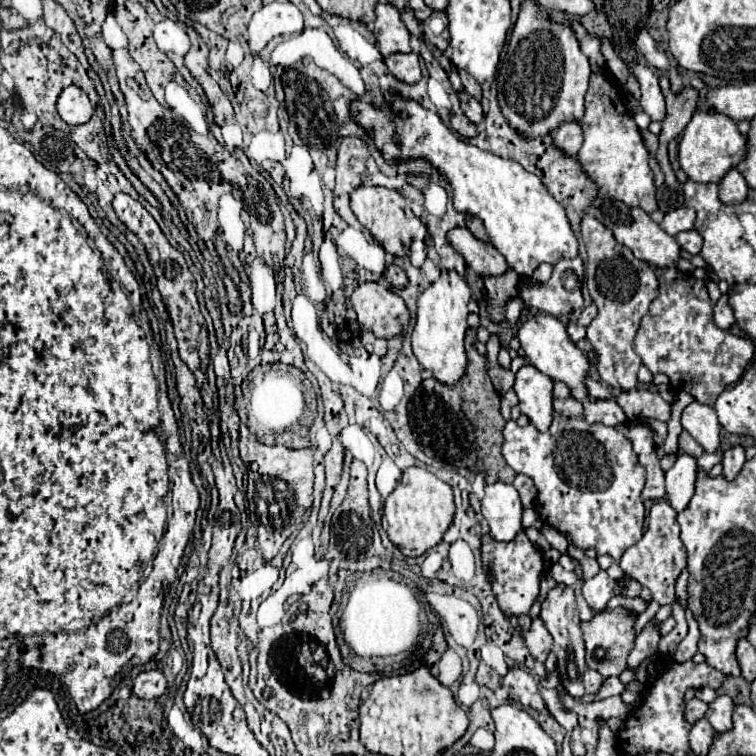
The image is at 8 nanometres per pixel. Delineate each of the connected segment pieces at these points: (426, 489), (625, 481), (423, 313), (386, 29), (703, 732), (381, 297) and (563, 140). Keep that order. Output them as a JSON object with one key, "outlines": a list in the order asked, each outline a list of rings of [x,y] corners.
{"outlines":[[[[408,467],[402,473],[398,487],[384,501],[384,531],[406,557],[420,557],[442,541],[444,531],[454,519],[454,511],[452,487],[448,483],[422,467]]],[[[554,411],[548,431],[538,431],[534,423],[520,427],[516,421],[508,421],[504,427],[502,455],[516,473],[528,475],[534,481],[538,491],[538,503],[534,507],[540,521],[566,535],[574,545],[582,549],[592,547],[598,551],[598,555],[610,555],[614,561],[620,561],[624,551],[642,539],[646,509],[640,493],[644,487],[646,469],[640,465],[638,455],[634,455],[630,439],[626,439],[614,427],[602,423],[590,425],[582,417],[564,417],[558,411]]],[[[442,271],[440,277],[418,297],[418,315],[412,333],[412,349],[416,359],[424,369],[428,369],[442,383],[456,383],[466,369],[464,337],[466,337],[466,317],[468,301],[472,291],[464,277],[456,271]]],[[[378,3],[376,5],[376,21],[374,21],[376,43],[382,57],[392,53],[410,53],[410,33],[400,19],[398,9],[392,3]]],[[[706,717],[698,719],[692,725],[692,731],[690,731],[690,747],[692,747],[692,751],[696,755],[706,755],[712,739],[714,739],[714,729],[712,729],[710,721]]],[[[360,283],[354,289],[354,293],[350,295],[350,303],[352,303],[354,311],[356,311],[356,320],[360,330],[372,331],[374,335],[384,337],[384,339],[400,335],[400,327],[404,323],[408,323],[408,319],[410,319],[410,313],[406,309],[402,297],[396,295],[394,291],[378,285],[378,283]]],[[[578,121],[562,123],[552,135],[554,135],[556,147],[560,147],[566,155],[576,155],[584,141],[584,133],[582,133],[582,127]]]]}

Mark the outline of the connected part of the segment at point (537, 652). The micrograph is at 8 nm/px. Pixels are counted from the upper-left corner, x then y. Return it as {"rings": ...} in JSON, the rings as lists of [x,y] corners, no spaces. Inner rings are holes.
{"rings":[[[532,619],[532,625],[530,629],[524,633],[524,641],[530,649],[530,653],[540,659],[540,661],[546,661],[550,649],[552,649],[552,639],[550,639],[550,633],[546,631],[542,619]]]}

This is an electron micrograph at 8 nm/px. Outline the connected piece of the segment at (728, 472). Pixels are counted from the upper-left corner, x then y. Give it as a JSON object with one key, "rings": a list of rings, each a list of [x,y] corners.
{"rings":[[[736,447],[736,449],[730,449],[724,453],[722,457],[722,467],[724,467],[724,479],[726,481],[734,481],[736,475],[742,471],[744,467],[744,447]]]}

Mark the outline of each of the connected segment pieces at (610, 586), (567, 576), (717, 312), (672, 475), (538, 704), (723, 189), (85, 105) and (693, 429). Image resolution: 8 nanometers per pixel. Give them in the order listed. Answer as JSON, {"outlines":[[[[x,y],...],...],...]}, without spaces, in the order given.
{"outlines":[[[[598,571],[598,575],[584,581],[582,595],[594,613],[602,613],[608,601],[614,597],[614,587],[616,583],[606,575],[606,571]]],[[[558,563],[550,567],[549,573],[557,583],[564,583],[565,585],[572,586],[577,581],[574,572],[566,571]]],[[[722,295],[714,307],[714,325],[718,329],[730,329],[732,323],[734,323],[734,313],[730,311],[730,307],[726,303],[726,295]]],[[[680,455],[672,469],[666,471],[666,495],[676,511],[684,511],[694,497],[696,483],[696,459]]],[[[512,667],[502,677],[502,687],[508,691],[512,701],[516,701],[524,707],[532,707],[536,711],[544,711],[544,701],[538,693],[538,685],[528,671],[524,671],[520,667]]],[[[730,169],[724,179],[720,181],[720,189],[718,189],[718,197],[722,203],[732,205],[732,203],[742,203],[748,195],[748,183],[746,179],[742,179],[742,175],[736,169]]],[[[70,85],[58,97],[58,115],[68,125],[82,125],[90,121],[90,117],[94,115],[94,107],[80,87]]],[[[692,401],[682,411],[682,427],[694,437],[696,443],[702,445],[706,453],[720,449],[720,423],[712,407]]]]}

